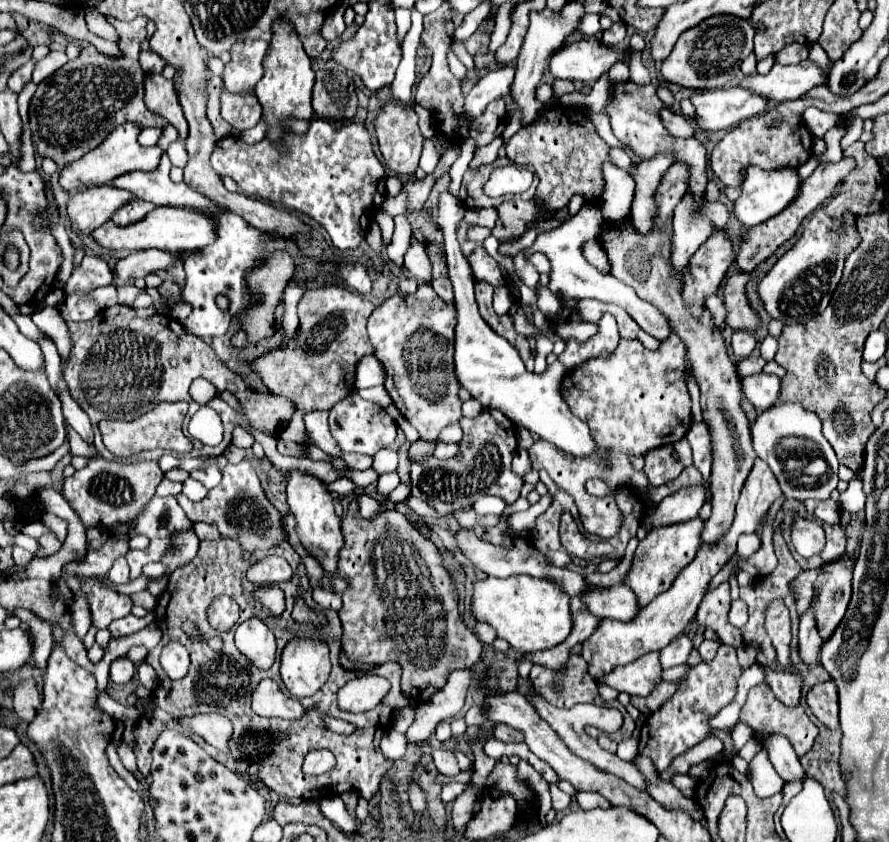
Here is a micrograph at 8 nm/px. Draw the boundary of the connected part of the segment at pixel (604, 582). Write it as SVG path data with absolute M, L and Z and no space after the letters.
M636 537L631 538L625 550L623 562L621 562L617 568L613 568L611 572L607 572L607 574L599 574L599 572L587 574L587 576L585 576L587 584L589 584L589 586L603 586L603 588L623 584L623 578L627 576L627 572L629 572L629 568L631 568L638 543L639 540Z

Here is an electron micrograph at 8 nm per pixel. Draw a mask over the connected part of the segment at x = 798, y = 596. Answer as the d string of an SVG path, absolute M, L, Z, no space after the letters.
M821 568L805 570L797 576L797 580L795 580L795 600L797 600L797 612L799 614L803 614L813 600L813 582L817 580L819 574L821 574Z

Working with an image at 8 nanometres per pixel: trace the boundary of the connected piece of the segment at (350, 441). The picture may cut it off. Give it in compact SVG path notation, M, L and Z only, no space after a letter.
M357 392L339 400L329 410L329 428L331 428L331 436L339 444L341 452L357 452L357 454L379 452L381 448L391 446L395 442L395 436L397 436L395 420L383 408L379 408L377 404L363 400Z

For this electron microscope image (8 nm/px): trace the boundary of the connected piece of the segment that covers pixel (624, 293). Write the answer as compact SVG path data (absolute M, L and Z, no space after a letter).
M585 202L581 206L581 210L567 222L563 222L557 230L553 232L547 232L543 236L539 236L533 244L533 252L543 252L547 254L547 258L551 260L551 282L549 282L549 288L551 292L557 296L557 292L563 296L563 298L595 298L599 302L611 302L611 304L617 304L621 308L627 310L627 314L647 332L651 334L653 338L657 340L663 340L667 334L671 334L669 330L669 324L667 324L667 318L649 302L641 300L629 286L625 286L623 282L619 282L615 276L611 274L601 274L595 266L587 264L587 260L583 258L581 254L581 246L591 240L591 238L597 238L599 234L599 228L603 224L603 216L601 216L601 210L599 206L595 206L593 202Z

